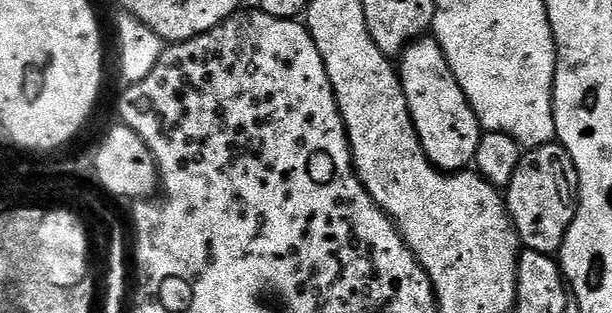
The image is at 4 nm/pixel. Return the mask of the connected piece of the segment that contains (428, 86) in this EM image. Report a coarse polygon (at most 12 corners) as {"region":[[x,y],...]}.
{"region":[[412,41],[398,71],[428,161],[476,159],[482,129],[438,42]]}

